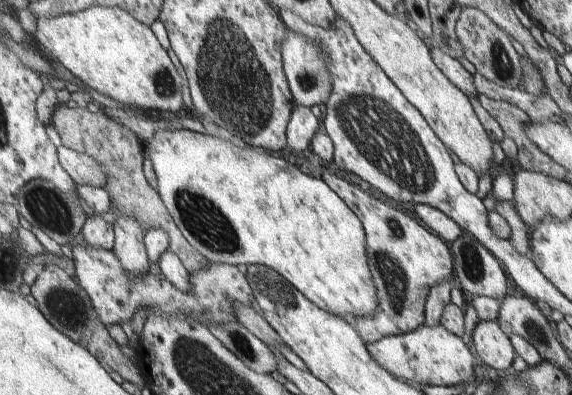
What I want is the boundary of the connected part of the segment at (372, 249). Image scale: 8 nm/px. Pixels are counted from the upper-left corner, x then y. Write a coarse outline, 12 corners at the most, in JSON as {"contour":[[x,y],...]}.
{"contour":[[325,170],[366,233],[379,306],[355,317],[370,345],[427,321],[457,285],[451,249],[408,213]]}

